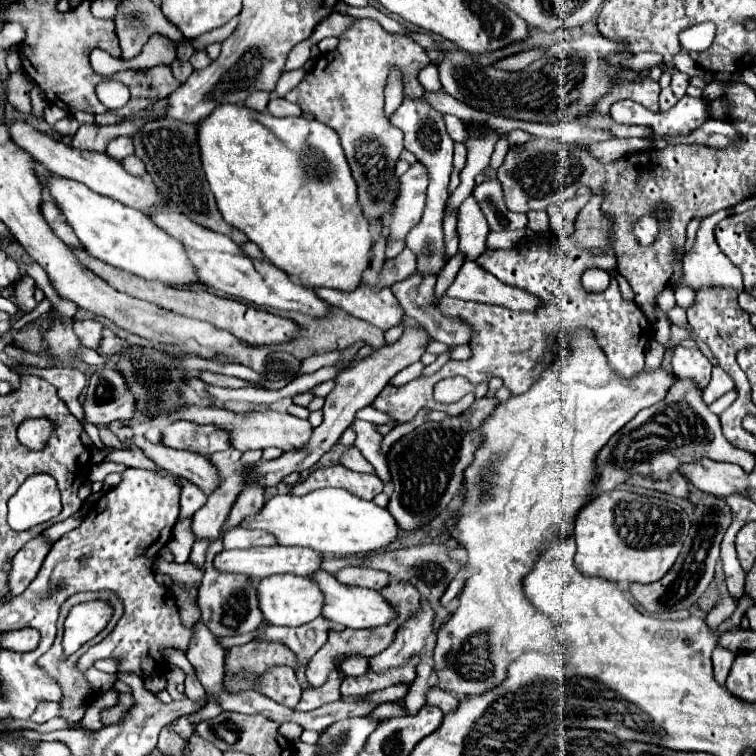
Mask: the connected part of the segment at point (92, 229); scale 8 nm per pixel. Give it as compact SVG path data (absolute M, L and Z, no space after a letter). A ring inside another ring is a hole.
M56 174L40 178L40 184L52 196L66 222L74 228L74 234L80 240L82 248L90 256L100 258L106 264L112 264L144 280L158 280L172 286L198 282L196 274L192 272L192 264L188 264L182 244L168 236L162 228L158 228L146 214L126 204L120 204L110 196L90 192L86 184L78 184L76 180L62 178Z

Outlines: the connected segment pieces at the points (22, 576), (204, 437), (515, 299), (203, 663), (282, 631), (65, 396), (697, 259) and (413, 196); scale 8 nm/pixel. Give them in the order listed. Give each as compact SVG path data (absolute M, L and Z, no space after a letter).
M36 536L32 542L24 544L12 558L12 568L8 572L8 588L12 596L18 596L28 588L28 584L36 578L36 572L40 570L40 564L44 562L44 556L48 554L50 544Z
M174 422L164 430L162 444L176 450L190 450L196 454L214 454L232 448L230 434L214 424Z
M476 262L462 264L454 282L446 290L446 296L460 298L460 300L500 304L516 312L534 312L542 306L538 296L522 288L500 282L496 276L484 272Z
M202 622L196 624L196 632L190 640L186 658L190 660L192 668L196 670L198 680L202 682L204 690L208 692L208 704L202 708L202 718L214 718L222 712L218 702L218 694L224 690L222 674L224 674L224 648L218 644L218 638L204 628Z
M318 616L316 620L298 626L298 628L286 628L286 626L272 626L266 624L262 628L258 628L254 640L262 640L262 642L280 642L286 644L292 652L296 652L298 658L298 668L296 670L296 677L300 686L306 690L310 688L308 684L304 684L304 672L306 660L310 656L316 654L316 650L322 648L322 644L326 642L326 636L330 630L344 630L342 624L336 624L328 618Z
M54 366L54 368L46 368L46 370L40 370L40 368L30 368L26 370L26 374L34 374L34 376L40 376L44 380L48 380L50 384L56 386L58 390L58 396L66 402L68 410L78 418L82 420L82 408L80 408L80 392L82 388L86 386L86 376L78 370L78 368L64 368L64 366Z
M721 210L704 218L698 232L696 232L696 238L694 238L694 246L684 254L684 260L682 260L682 276L676 284L672 284L672 288L676 290L678 286L688 286L692 290L704 290L704 288L730 288L730 290L736 290L738 294L744 290L742 288L742 276L740 276L740 270L720 252L718 244L716 244L716 238L714 238L714 226L718 224L722 219L728 217L729 210Z
M420 162L412 164L412 168L400 176L400 200L396 200L396 208L392 208L390 234L386 244L392 240L404 240L406 234L420 222L428 182L428 170L422 168Z

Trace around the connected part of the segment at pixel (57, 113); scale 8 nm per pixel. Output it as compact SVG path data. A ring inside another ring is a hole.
M49 105L44 110L44 119L49 125L55 125L58 120L69 116L72 116L70 112L64 112L62 108L56 105Z

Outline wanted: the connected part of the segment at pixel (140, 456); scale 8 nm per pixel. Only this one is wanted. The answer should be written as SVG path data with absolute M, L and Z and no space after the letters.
M112 450L106 454L104 460L124 466L134 466L134 468L156 468L156 464L140 450Z

